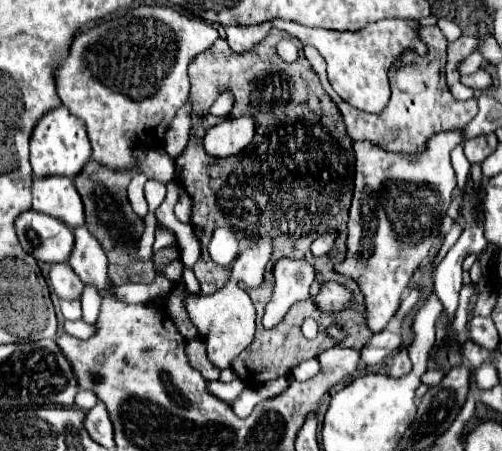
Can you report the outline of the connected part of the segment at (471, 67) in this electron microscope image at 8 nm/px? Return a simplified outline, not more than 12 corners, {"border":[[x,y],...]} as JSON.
{"border":[[478,49],[462,63],[462,75],[474,73],[486,59]]}

